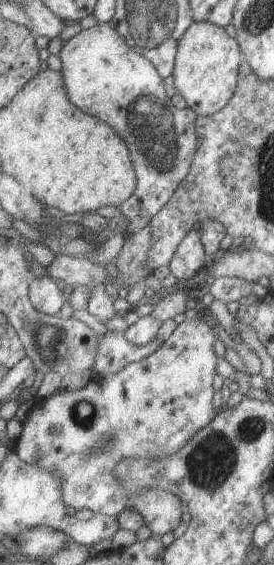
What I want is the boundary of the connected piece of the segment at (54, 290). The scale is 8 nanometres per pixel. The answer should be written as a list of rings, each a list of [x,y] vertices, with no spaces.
[[[48,275],[35,278],[30,283],[31,303],[44,314],[57,315],[65,305],[62,284]]]

